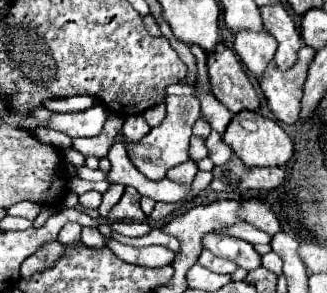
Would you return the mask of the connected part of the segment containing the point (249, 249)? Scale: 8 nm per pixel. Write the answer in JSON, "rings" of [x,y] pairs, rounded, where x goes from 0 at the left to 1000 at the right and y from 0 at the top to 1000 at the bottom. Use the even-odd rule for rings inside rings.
{"rings":[[[645,792],[621,805],[621,846],[651,860],[657,874],[682,874],[694,887],[725,894],[749,922],[780,922],[798,908],[798,874],[780,860],[780,846],[731,812]]]}

